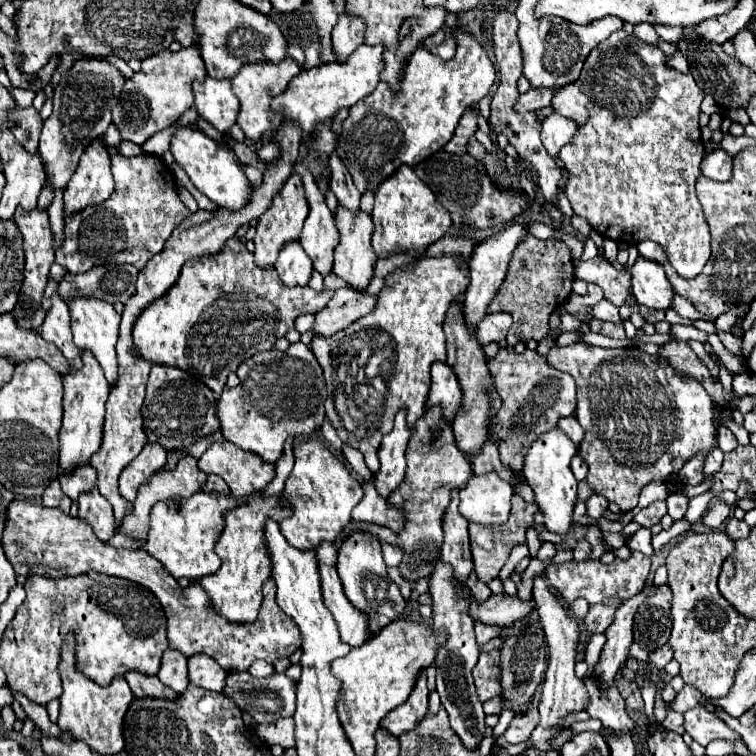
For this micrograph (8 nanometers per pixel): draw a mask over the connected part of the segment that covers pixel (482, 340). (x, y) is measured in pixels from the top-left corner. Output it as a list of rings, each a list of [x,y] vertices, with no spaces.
[[[505,312],[499,314],[487,314],[481,324],[477,324],[477,340],[479,344],[489,344],[489,342],[499,342],[507,336],[511,328],[511,316]]]

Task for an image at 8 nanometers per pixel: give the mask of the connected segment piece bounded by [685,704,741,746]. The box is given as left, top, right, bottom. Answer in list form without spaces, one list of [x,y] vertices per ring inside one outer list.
[[[701,704],[685,712],[685,732],[701,746],[707,746],[711,740],[717,738],[741,740],[741,736],[735,730],[731,730],[715,712],[705,710]]]

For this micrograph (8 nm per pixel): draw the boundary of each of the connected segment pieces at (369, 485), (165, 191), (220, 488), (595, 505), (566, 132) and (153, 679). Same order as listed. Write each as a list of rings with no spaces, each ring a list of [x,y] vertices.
[[[373,478],[363,482],[363,492],[365,492],[365,496],[363,496],[361,504],[357,504],[357,508],[353,508],[353,520],[389,526],[393,532],[397,532],[397,528],[401,528],[401,516],[397,516],[397,512],[393,512],[387,506],[387,500],[377,494]]]
[[[113,154],[110,160],[115,178],[115,192],[111,198],[101,206],[85,208],[85,212],[65,220],[65,242],[55,256],[71,274],[81,274],[93,266],[109,264],[131,264],[141,272],[143,266],[163,250],[173,228],[189,216],[189,210],[177,196],[173,174],[165,168],[161,158],[149,154],[125,158]]]
[[[209,476],[207,484],[203,484],[201,490],[205,490],[205,492],[229,492],[229,488],[225,488],[225,480],[221,480],[221,476]]]
[[[591,496],[587,500],[587,516],[591,520],[595,520],[595,522],[601,520],[603,514],[605,514],[605,510],[607,510],[607,506],[609,506],[609,502],[603,496]]]
[[[555,112],[543,122],[541,140],[551,158],[559,158],[559,150],[573,138],[573,132],[577,132],[577,124],[557,116]]]
[[[129,672],[125,680],[131,686],[131,692],[135,698],[165,698],[165,700],[175,700],[177,692],[171,688],[165,688],[157,676],[141,676],[137,672]]]

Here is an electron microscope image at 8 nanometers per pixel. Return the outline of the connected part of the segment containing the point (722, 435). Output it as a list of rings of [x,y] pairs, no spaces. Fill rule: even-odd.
[[[721,426],[721,428],[719,428],[717,444],[719,444],[719,448],[721,448],[723,452],[731,452],[731,450],[735,450],[735,448],[737,448],[737,438],[733,436],[733,432],[731,432],[729,428]]]

